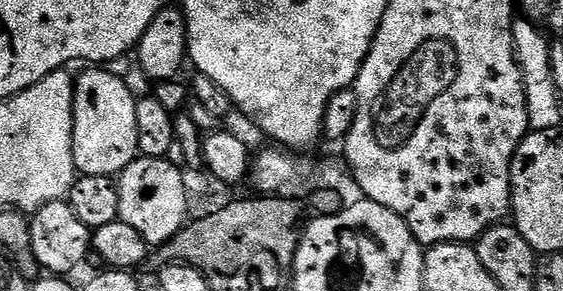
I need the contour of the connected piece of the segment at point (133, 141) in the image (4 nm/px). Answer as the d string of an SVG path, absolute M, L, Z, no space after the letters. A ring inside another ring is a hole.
M92 65L74 79L74 103L72 105L72 156L80 175L119 176L138 158L137 96L128 88L127 78L116 75L107 66Z

